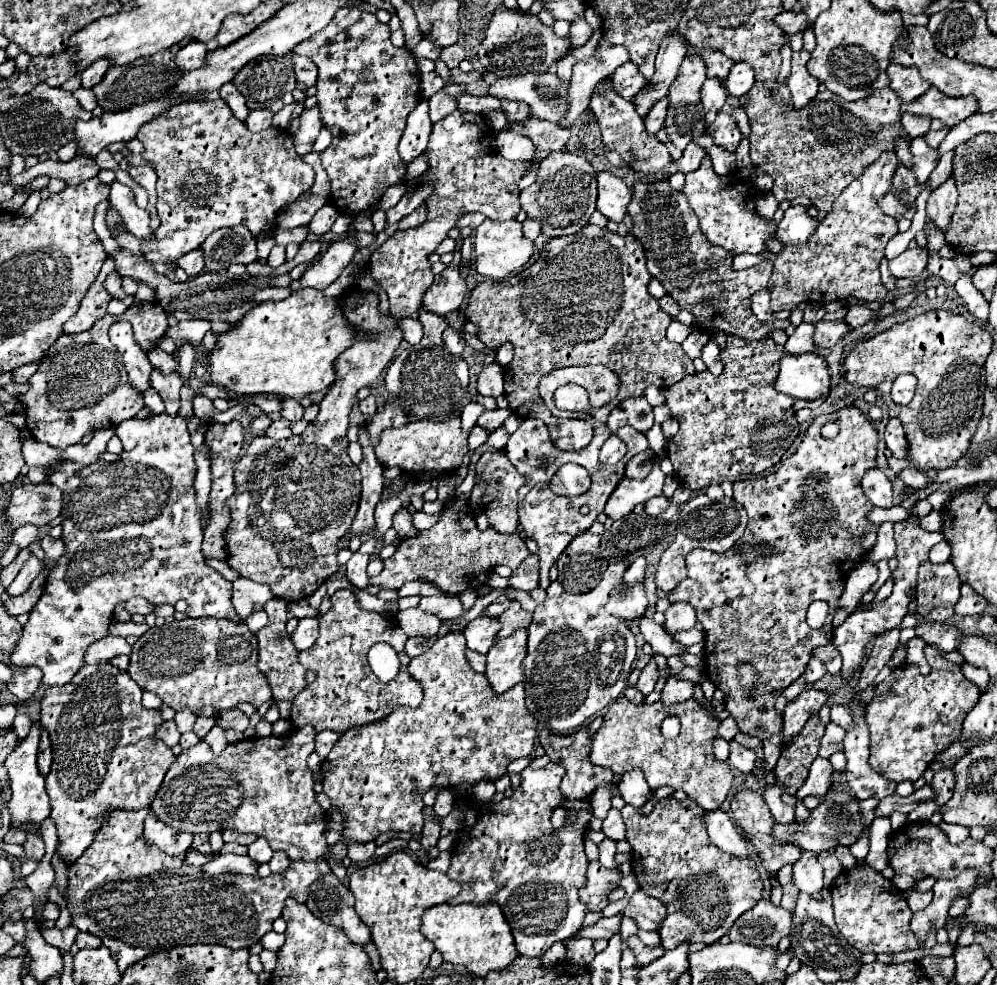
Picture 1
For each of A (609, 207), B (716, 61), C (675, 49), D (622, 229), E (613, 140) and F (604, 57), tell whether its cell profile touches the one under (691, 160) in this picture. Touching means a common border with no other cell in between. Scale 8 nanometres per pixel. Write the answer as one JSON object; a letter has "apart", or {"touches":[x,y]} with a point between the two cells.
{"A":"apart","B":"apart","C":"apart","D":"apart","E":{"touches":[666,166]},"F":"apart"}

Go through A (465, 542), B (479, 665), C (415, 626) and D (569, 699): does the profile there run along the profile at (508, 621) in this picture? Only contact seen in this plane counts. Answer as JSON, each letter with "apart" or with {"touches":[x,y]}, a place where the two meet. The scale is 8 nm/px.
{"A":"apart","B":"apart","C":"apart","D":{"touches":[531,621]}}

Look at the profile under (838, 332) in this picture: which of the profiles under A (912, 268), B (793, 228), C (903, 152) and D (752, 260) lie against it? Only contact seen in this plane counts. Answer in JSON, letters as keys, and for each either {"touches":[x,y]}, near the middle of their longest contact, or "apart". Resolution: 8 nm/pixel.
{"A":"apart","B":"apart","C":"apart","D":"apart"}

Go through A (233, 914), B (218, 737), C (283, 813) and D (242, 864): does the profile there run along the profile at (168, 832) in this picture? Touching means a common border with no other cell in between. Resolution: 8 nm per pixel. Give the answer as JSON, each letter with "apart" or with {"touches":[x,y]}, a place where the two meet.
{"A":{"touches":[154,844]},"B":"apart","C":{"touches":[170,824]},"D":"apart"}

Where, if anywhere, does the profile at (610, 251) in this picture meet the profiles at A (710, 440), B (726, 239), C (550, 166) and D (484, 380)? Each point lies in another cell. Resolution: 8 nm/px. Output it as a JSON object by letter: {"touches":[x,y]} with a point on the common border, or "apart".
{"A":{"touches":[680,380]},"B":"apart","C":{"touches":[571,234]},"D":{"touches":[502,380]}}

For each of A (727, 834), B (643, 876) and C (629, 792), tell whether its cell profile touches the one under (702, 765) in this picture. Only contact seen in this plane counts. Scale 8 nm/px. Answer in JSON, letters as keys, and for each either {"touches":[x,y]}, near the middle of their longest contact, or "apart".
{"A":{"touches":[711,809]},"B":{"touches":[696,802]},"C":{"touches":[643,774]}}

